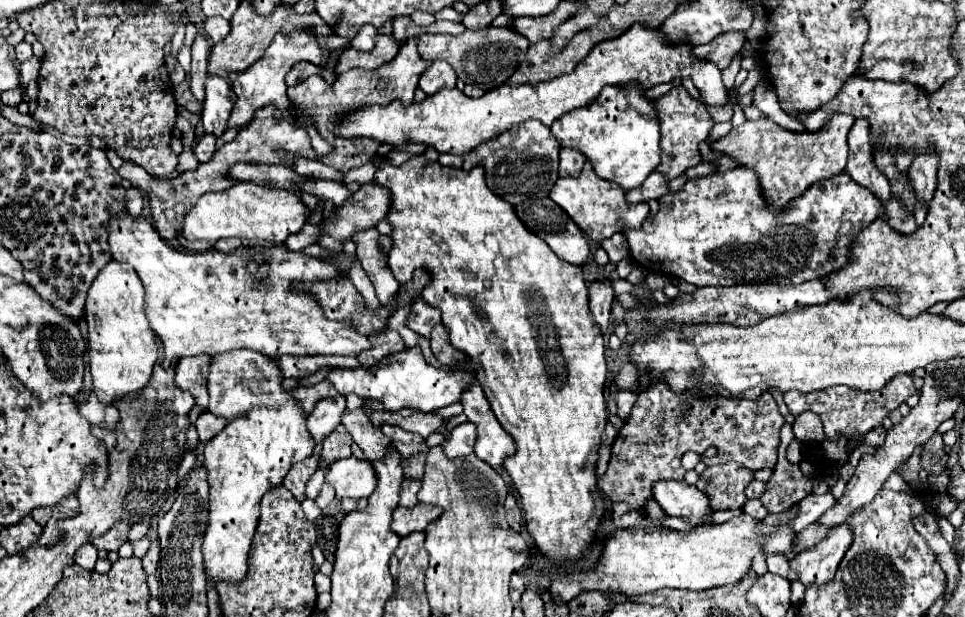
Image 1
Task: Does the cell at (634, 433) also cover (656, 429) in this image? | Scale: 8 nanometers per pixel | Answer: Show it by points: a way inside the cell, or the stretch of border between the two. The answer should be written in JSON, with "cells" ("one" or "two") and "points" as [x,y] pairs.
{"cells":"one","points":[[645,432]]}

